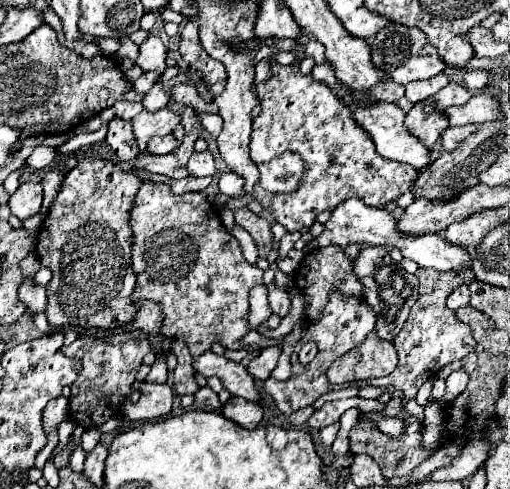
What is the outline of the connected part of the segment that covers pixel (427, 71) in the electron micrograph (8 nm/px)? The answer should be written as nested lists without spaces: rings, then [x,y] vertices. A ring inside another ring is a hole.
[[[391,24],[385,26],[371,42],[371,58],[373,64],[381,70],[385,70],[391,80],[399,82],[399,84],[409,84],[413,80],[427,80],[439,72],[445,70],[445,62],[439,58],[437,48],[431,46],[425,38],[425,34],[417,28],[407,28],[401,24]]]

